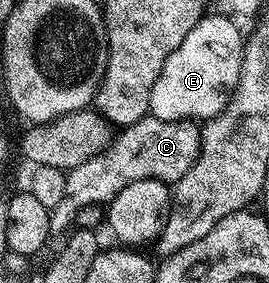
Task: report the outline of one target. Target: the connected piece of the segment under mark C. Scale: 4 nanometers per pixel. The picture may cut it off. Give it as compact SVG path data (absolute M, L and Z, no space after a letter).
M144 121L122 128L112 138L111 144L97 153L97 157L89 157L89 161L77 165L77 169L66 172L65 197L61 197L61 205L50 208L52 232L66 232L82 207L110 203L117 193L121 193L121 189L125 189L125 185L133 185L133 181L156 179L168 185L178 183L185 173L189 173L199 156L200 134L200 124L195 121Z

